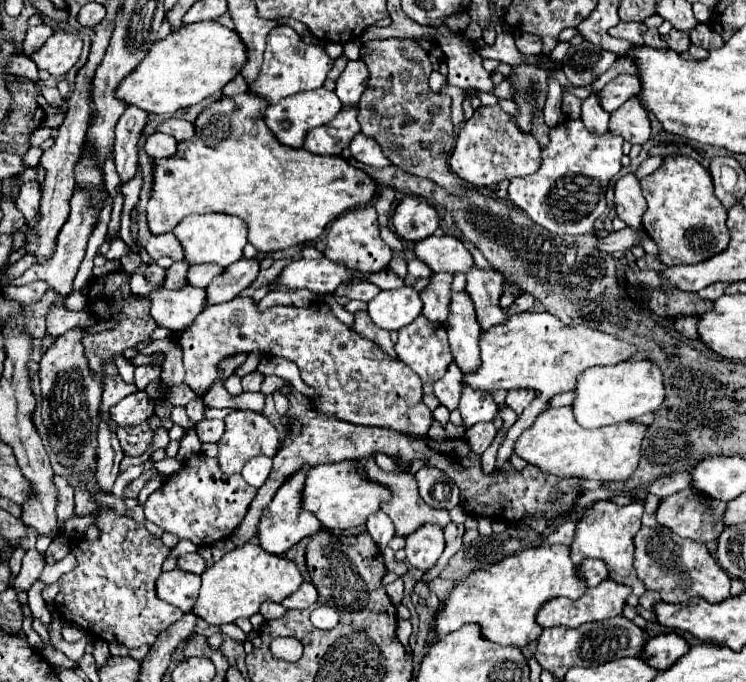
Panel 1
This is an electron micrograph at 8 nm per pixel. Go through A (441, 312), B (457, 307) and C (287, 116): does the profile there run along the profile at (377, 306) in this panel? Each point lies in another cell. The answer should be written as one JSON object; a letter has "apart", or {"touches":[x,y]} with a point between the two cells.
{"A":{"touches":[422,302]},"B":"apart","C":"apart"}

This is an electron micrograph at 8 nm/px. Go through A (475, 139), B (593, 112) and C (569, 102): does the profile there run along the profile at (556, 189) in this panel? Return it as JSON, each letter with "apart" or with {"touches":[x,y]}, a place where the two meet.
{"A":{"touches":[530,173]},"B":{"touches":[589,129]},"C":{"touches":[571,118]}}

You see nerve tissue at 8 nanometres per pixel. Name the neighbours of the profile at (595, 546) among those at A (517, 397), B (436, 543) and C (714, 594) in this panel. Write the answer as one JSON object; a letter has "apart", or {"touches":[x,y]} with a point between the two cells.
{"A":"apart","B":"apart","C":{"touches":[633,560]}}

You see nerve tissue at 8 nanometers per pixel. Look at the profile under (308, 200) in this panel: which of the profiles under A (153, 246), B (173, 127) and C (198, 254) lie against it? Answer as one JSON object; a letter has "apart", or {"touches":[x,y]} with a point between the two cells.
{"A":{"touches":[163,233]},"B":{"touches":[194,134]},"C":{"touches":[217,212]}}

